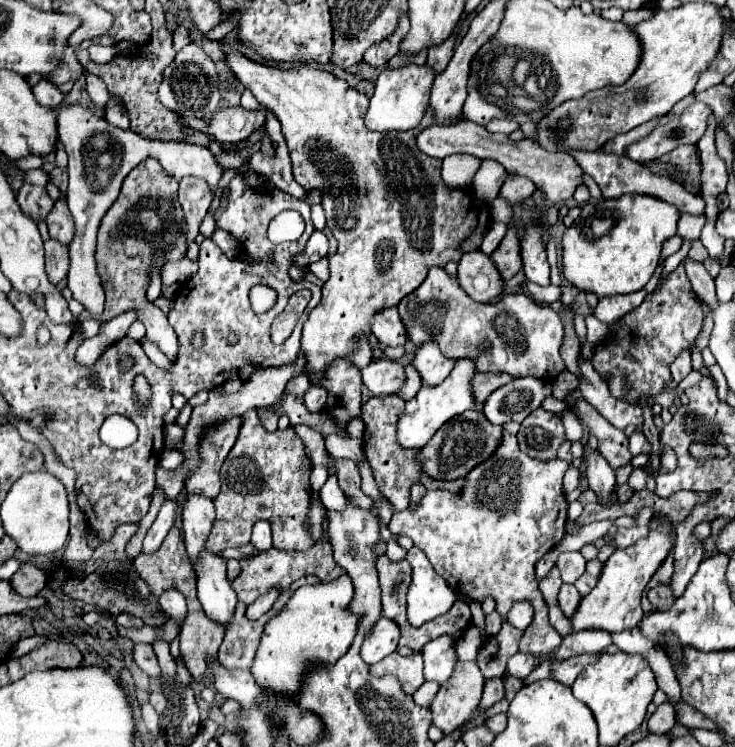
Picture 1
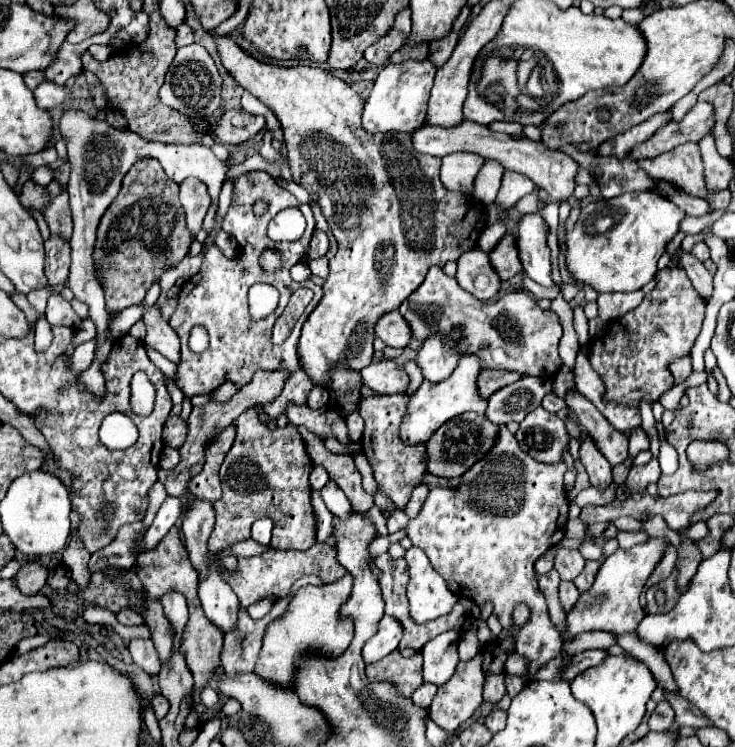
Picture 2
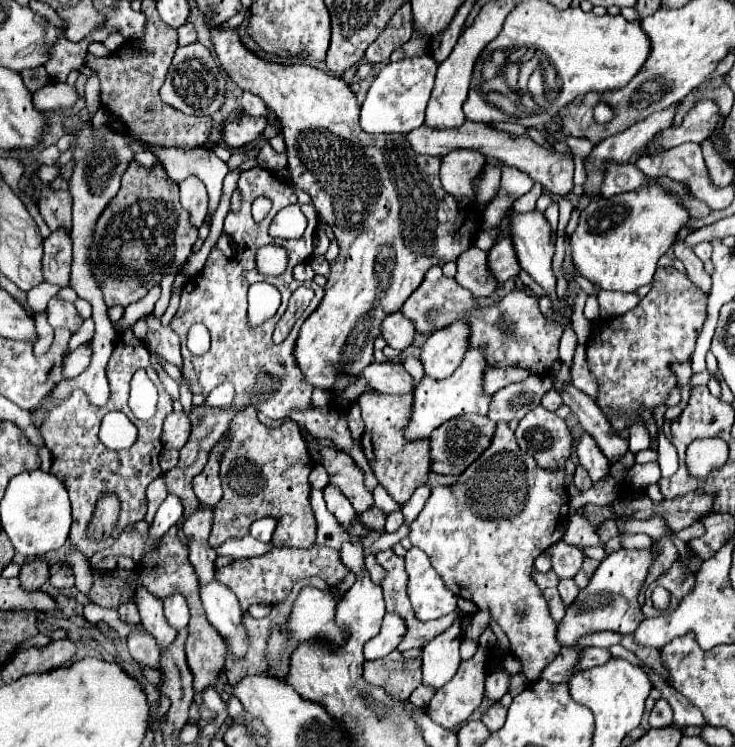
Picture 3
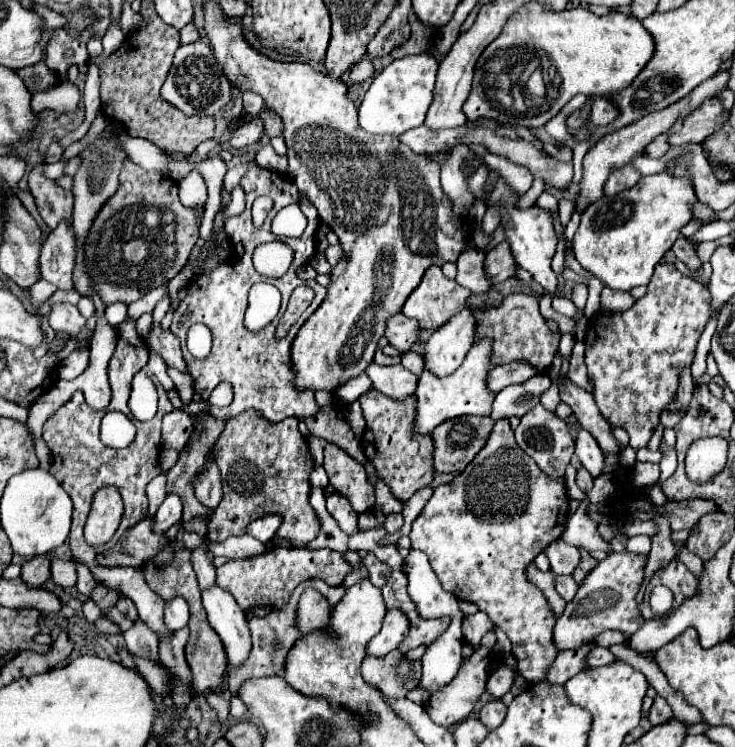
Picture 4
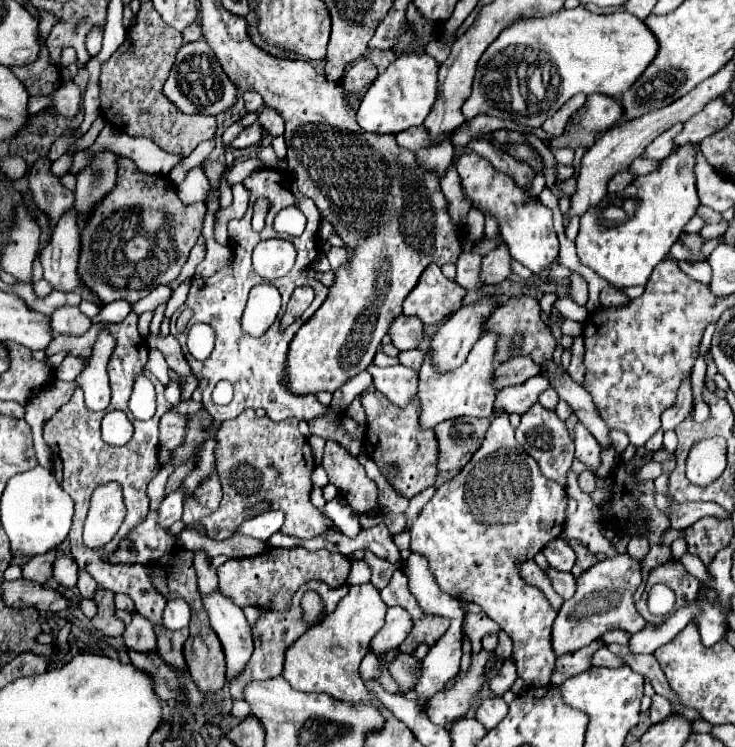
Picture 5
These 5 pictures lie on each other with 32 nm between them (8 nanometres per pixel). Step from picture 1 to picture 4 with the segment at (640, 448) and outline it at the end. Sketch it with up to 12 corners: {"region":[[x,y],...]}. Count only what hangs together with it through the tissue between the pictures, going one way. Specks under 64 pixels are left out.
{"region":[[658,264],[598,313],[586,366],[610,426],[646,448],[692,364],[710,292]]}

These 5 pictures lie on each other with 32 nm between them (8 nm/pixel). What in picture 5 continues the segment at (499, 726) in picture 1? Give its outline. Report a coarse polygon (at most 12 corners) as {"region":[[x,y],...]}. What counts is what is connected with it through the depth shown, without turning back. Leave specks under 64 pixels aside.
{"region":[[486,698],[476,708],[476,720],[492,730],[504,720],[502,698]]}

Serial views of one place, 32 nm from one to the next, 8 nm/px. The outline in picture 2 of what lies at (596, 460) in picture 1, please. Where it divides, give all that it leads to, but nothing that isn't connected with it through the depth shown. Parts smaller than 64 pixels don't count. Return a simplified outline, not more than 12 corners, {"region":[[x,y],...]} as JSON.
{"region":[[590,438],[582,440],[580,460],[590,484],[606,490],[612,466]]}

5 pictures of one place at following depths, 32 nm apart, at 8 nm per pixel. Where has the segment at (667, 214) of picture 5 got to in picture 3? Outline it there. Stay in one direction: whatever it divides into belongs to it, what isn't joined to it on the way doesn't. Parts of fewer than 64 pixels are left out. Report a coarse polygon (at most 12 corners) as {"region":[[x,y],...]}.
{"region":[[686,186],[596,198],[568,238],[578,276],[634,292],[688,220]]}

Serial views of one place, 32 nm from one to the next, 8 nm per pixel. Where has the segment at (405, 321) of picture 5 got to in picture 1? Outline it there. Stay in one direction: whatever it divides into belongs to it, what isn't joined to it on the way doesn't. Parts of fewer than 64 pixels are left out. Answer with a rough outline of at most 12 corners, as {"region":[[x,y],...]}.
{"region":[[384,308],[370,320],[372,334],[384,346],[406,344],[396,308]]}

